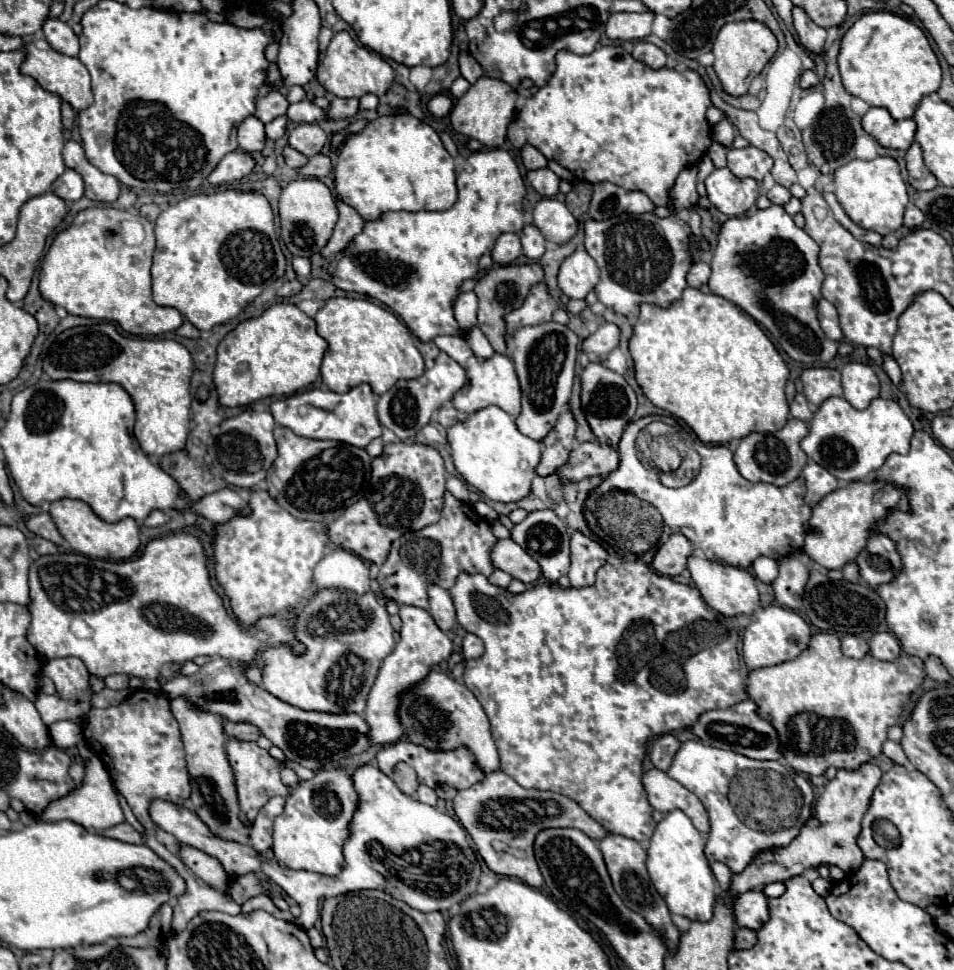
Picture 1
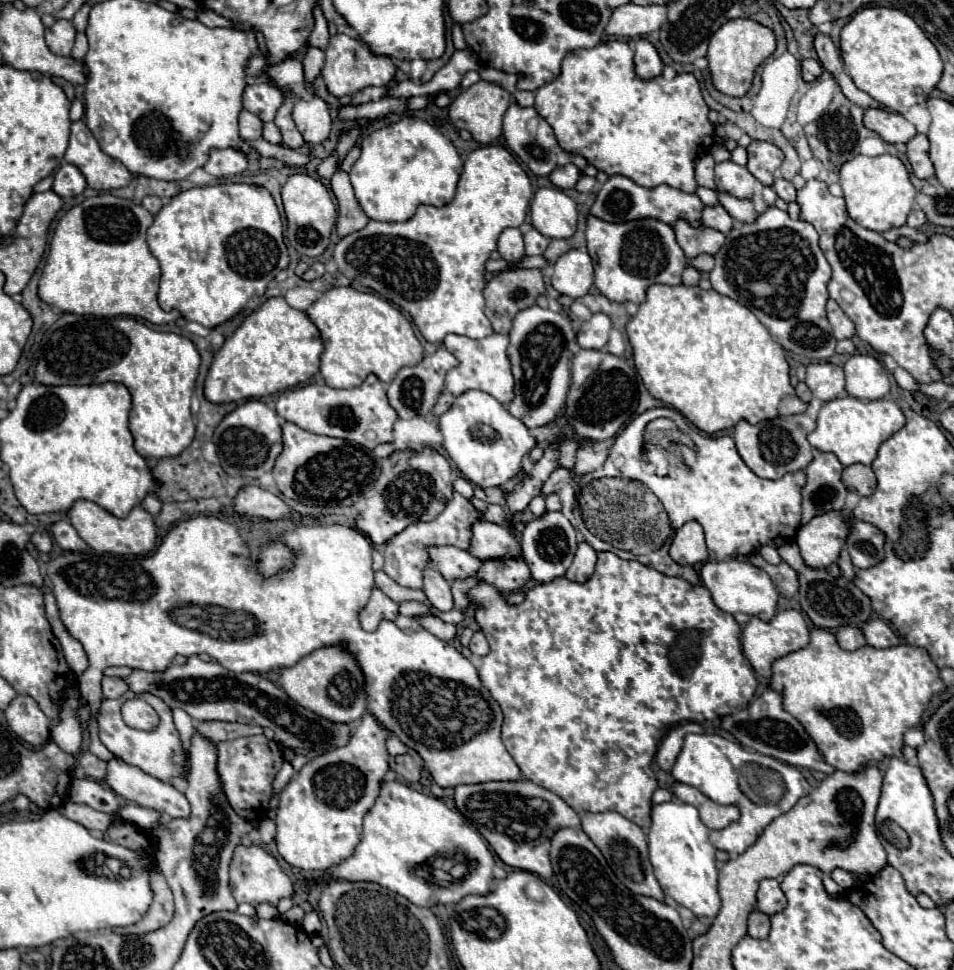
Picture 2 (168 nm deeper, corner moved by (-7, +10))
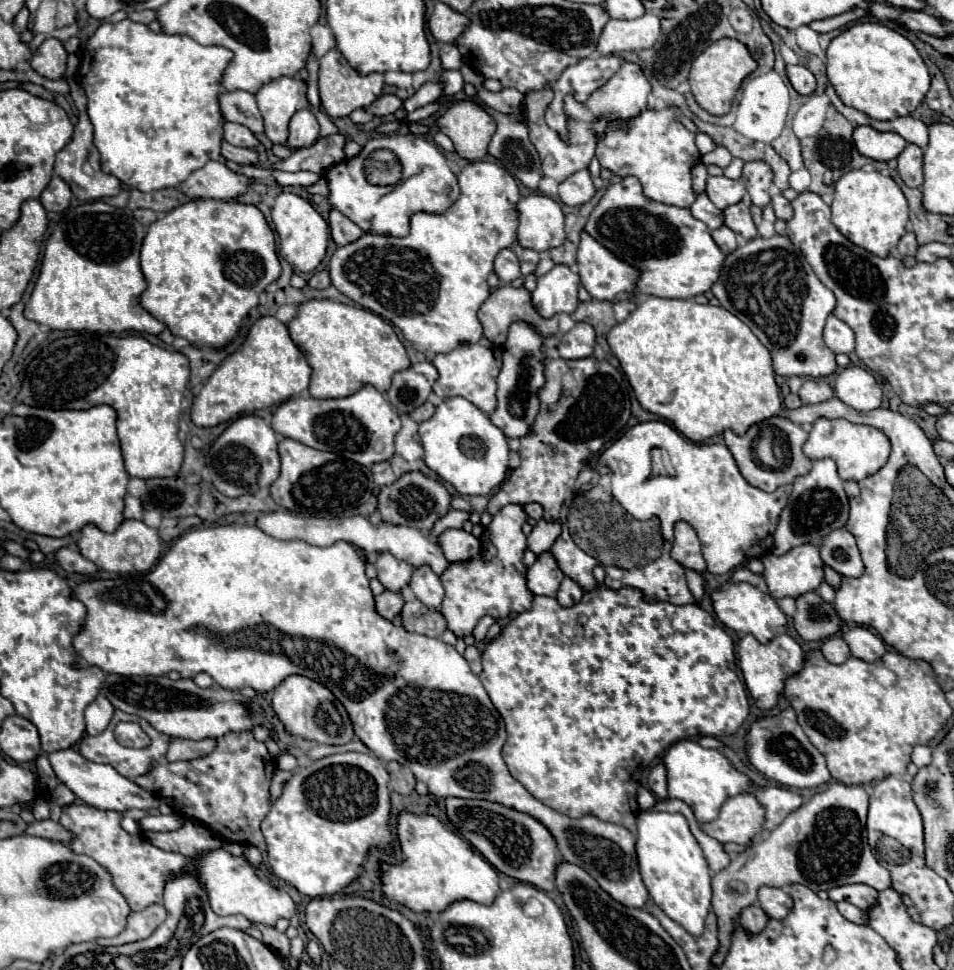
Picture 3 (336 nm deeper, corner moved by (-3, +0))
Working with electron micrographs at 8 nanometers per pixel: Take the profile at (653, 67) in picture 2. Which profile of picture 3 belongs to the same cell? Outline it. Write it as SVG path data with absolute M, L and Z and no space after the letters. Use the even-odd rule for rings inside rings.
M625 61L621 65L621 69L617 71L617 75L613 75L613 79L609 79L609 83L605 83L601 89L597 89L589 97L587 103L577 103L573 97L565 99L565 113L569 115L569 121L567 121L567 127L569 127L569 143L561 141L559 135L553 129L549 129L547 123L545 123L545 119L543 119L545 107L553 99L551 87L547 87L545 91L527 93L525 95L525 123L529 127L529 137L533 139L533 145L537 147L537 151L541 155L543 175L545 177L553 177L559 183L565 177L569 177L571 173L577 173L581 169L587 169L589 161L595 155L597 135L605 131L607 121L613 121L613 119L629 119L633 115L639 115L647 107L649 93L651 93L651 85L649 85L643 69L637 63Z

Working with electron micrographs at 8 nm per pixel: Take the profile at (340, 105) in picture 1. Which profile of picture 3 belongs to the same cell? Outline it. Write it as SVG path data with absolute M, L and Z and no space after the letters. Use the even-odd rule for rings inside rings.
M381 95L379 99L375 99L375 103L371 103L367 107L367 113L375 115L375 117L385 117L385 115L391 115L397 109L401 109L401 105L403 105L403 101L395 95Z

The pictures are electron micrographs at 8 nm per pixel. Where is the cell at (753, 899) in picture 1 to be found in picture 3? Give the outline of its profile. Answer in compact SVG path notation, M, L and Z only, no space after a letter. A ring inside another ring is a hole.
M775 887L759 889L759 907L767 913L767 917L785 919L791 905L793 905L793 901L783 889L775 889Z

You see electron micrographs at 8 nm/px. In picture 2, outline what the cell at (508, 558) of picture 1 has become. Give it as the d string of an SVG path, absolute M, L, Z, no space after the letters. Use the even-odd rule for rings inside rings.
M477 521L473 525L473 537L467 553L481 561L517 557L521 555L521 543L509 533L507 527L499 527L489 521Z

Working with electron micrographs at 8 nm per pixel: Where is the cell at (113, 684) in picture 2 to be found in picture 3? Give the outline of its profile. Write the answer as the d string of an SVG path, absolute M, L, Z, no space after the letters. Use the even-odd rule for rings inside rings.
M99 693L97 699L85 709L85 725L87 725L87 735L99 735L101 731L105 731L105 727L109 725L111 717L113 717L115 707L111 705L111 701Z

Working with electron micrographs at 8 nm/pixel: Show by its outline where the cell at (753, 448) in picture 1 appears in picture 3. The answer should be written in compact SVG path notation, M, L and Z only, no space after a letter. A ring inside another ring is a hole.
M773 417L763 423L757 423L743 437L739 437L727 429L723 433L723 437L725 437L725 445L733 453L733 459L737 463L741 475L757 489L775 491L781 485L793 483L795 477L807 475L811 471L811 459L807 459L801 451L809 433L803 431L801 425L797 425L785 417Z

